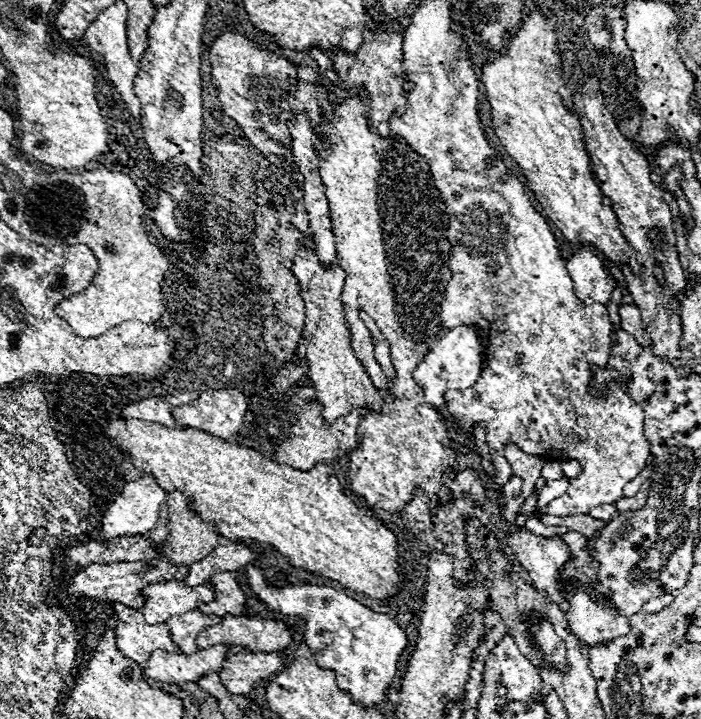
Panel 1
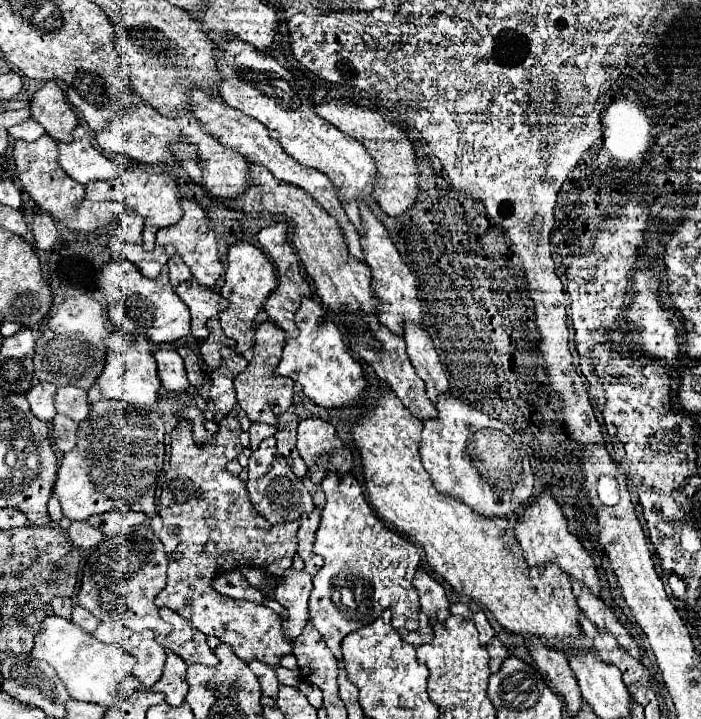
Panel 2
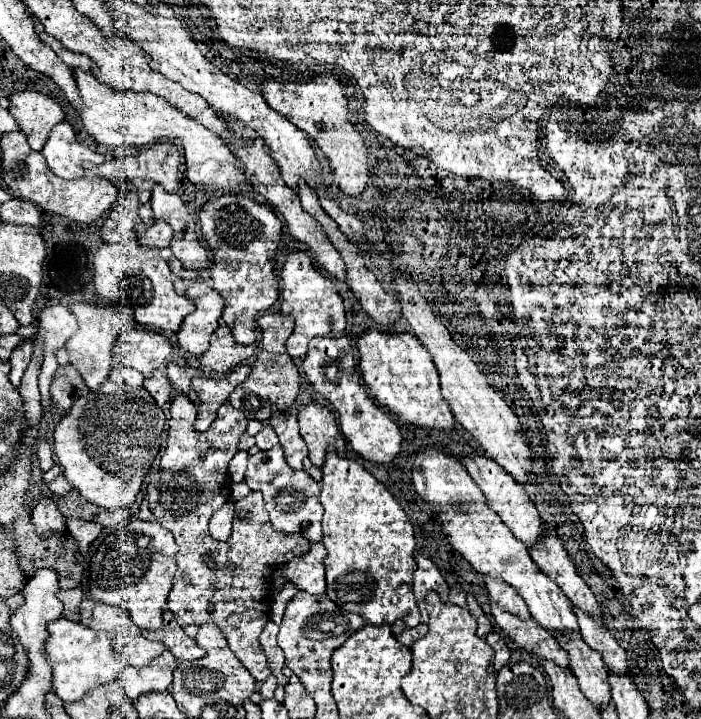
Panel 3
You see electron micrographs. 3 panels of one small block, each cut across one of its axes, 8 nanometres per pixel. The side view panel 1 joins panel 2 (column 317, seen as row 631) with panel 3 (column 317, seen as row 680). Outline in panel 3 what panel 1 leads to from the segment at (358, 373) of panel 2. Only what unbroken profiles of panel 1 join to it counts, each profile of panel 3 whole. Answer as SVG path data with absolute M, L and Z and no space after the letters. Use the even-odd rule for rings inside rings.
M348 336L312 338L302 368L304 368L304 374L308 376L310 384L314 386L314 390L320 392L326 400L330 400L330 404L338 412L340 428L342 428L344 436L350 440L356 454L360 454L364 460L378 462L378 464L390 464L400 454L400 444L402 444L400 426L398 426L396 418L392 414L384 412L368 396L366 388L360 384L360 376L356 372L354 350L350 346Z

